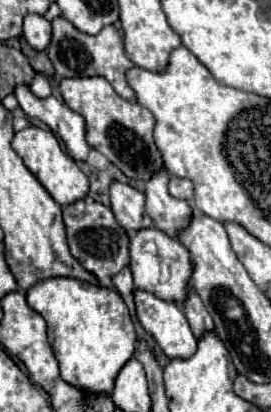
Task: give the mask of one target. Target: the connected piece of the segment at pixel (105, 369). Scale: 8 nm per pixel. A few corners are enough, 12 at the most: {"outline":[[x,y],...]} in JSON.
{"outline":[[48,278],[26,292],[62,380],[110,396],[136,352],[112,288]]}

